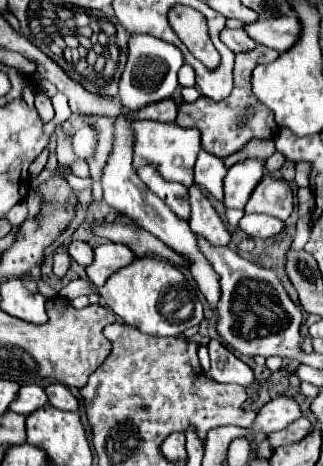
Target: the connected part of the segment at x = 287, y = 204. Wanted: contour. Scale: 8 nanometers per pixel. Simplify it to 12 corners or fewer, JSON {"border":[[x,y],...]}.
{"border":[[264,177],[246,213],[286,221],[294,209],[292,187]]}

